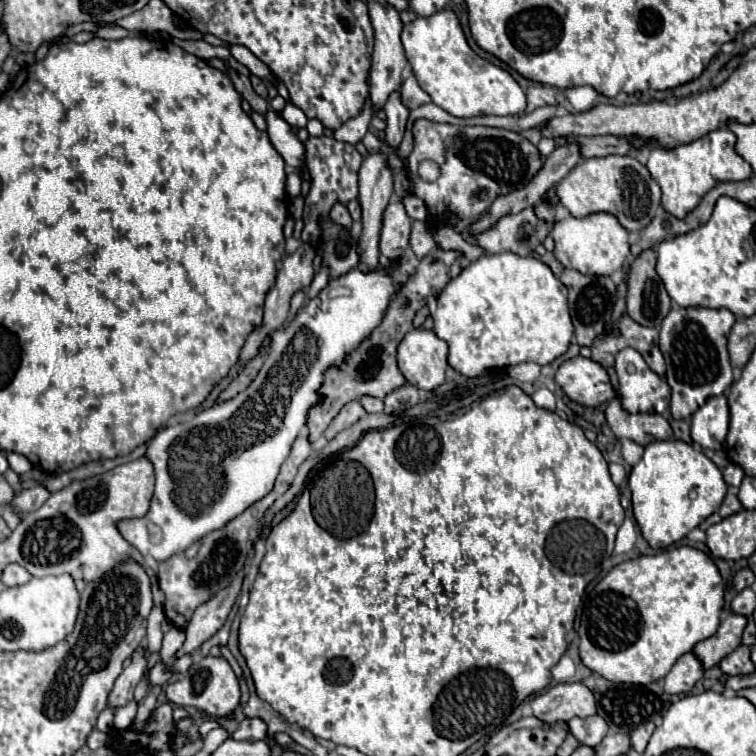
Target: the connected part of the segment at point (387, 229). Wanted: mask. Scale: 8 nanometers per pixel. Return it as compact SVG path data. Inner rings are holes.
M392 200L382 216L382 232L380 232L380 252L390 260L396 260L408 248L410 238L410 216L402 200Z

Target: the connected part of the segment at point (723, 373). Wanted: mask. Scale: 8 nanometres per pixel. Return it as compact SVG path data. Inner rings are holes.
M672 308L660 326L660 350L666 358L666 382L672 388L672 418L690 418L710 396L724 394L732 378L732 366L726 348L726 334L734 326L734 314L728 308Z

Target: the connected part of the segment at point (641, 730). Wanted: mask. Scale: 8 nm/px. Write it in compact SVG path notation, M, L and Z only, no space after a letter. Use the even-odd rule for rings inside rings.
M638 726L638 728L632 732L630 742L632 742L632 746L634 746L640 754L644 752L644 748L646 748L650 736L652 736L652 730L654 730L654 726Z

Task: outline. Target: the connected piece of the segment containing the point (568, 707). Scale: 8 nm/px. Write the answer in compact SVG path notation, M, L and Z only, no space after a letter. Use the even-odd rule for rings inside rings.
M566 682L556 684L550 690L536 694L532 700L532 710L536 718L544 722L560 722L570 720L574 716L586 718L596 714L596 700L588 686L582 682Z

